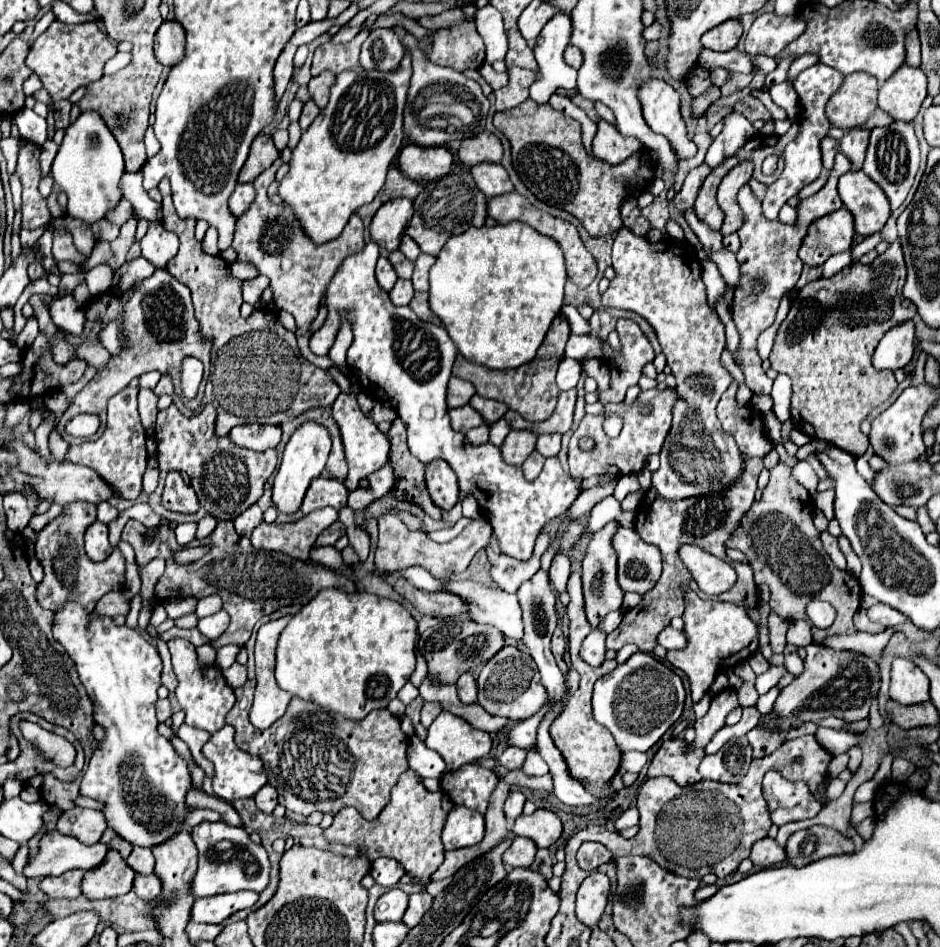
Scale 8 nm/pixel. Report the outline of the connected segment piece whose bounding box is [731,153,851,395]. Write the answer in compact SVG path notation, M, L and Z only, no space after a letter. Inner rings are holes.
M839 153L835 157L835 167L829 175L829 181L825 183L825 187L807 197L807 199L801 199L799 205L797 205L797 221L795 225L783 225L779 221L769 221L765 219L763 215L763 209L761 209L761 201L757 201L757 197L753 195L751 187L749 185L743 185L739 189L739 205L741 209L745 211L745 225L739 229L739 237L741 237L741 247L737 251L737 261L739 261L739 271L741 271L741 277L739 277L739 283L735 285L735 297L733 297L733 321L741 333L741 345L739 345L739 355L743 357L743 373L745 373L745 383L747 387L753 391L753 393L759 393L759 395L769 395L771 393L771 385L773 385L773 379L767 377L767 373L763 371L761 367L761 357L757 353L757 337L761 331L765 331L767 327L771 327L771 323L775 321L775 313L777 313L777 307L781 303L781 299L785 297L785 293L789 293L799 275L801 275L801 259L797 257L797 251L807 235L807 229L809 225L817 219L817 217L825 217L837 209L843 207L841 199L839 199L839 193L837 193L837 179L847 173L851 169L849 165L849 159Z

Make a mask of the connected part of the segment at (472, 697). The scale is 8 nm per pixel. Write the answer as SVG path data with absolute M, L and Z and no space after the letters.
M463 673L457 679L457 693L459 693L459 699L463 703L477 701L477 685L475 685L475 679L473 679L471 673Z

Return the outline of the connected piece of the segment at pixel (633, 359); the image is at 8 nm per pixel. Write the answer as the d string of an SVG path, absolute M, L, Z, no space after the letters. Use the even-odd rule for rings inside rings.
M631 319L617 321L617 333L623 345L623 353L615 355L611 347L605 345L605 357L611 363L611 385L607 391L599 391L599 403L619 403L625 397L625 391L631 385L637 385L641 377L641 369L645 363L653 361L655 353L649 339L643 335L639 325Z

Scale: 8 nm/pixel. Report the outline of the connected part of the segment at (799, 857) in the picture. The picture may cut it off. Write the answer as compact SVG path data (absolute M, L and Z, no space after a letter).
M813 825L805 831L797 831L787 841L787 861L793 867L809 865L821 857L837 853L853 853L853 841L839 831L823 825Z

